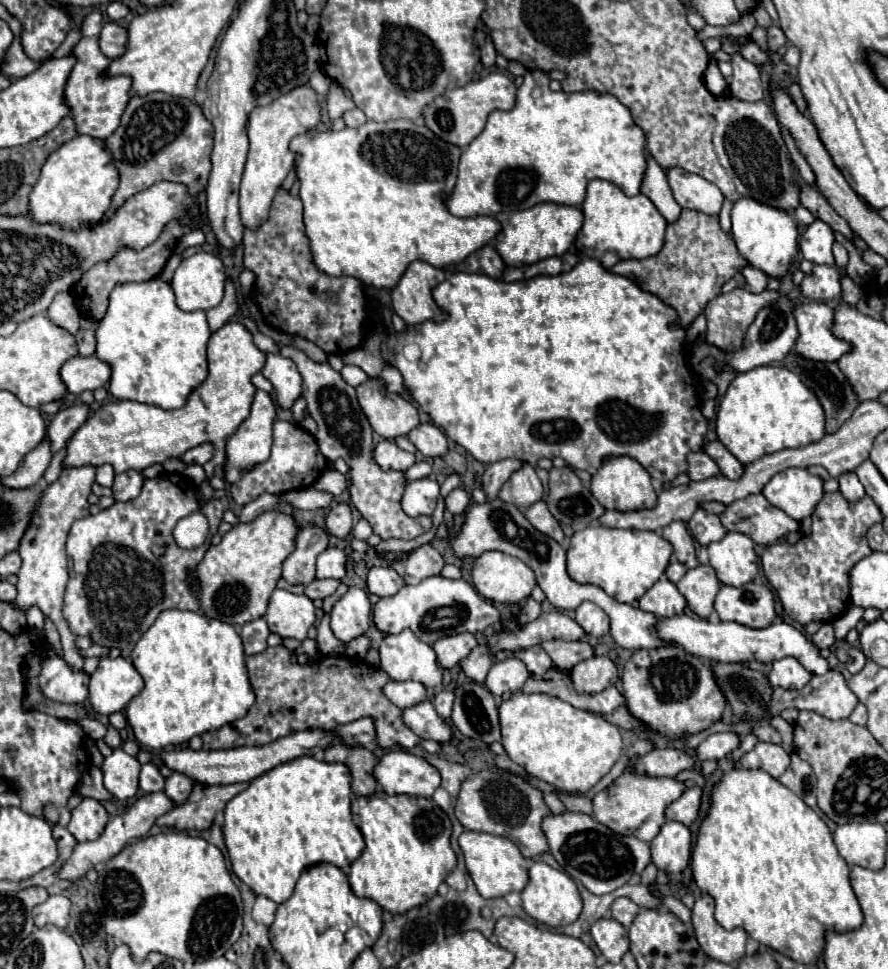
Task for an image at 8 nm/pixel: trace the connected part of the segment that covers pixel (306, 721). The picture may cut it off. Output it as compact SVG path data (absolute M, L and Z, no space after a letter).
M267 647L263 653L247 657L245 661L249 683L255 691L255 705L249 709L247 717L233 721L217 731L203 733L205 749L233 749L243 745L267 745L279 737L305 729L335 729L341 723L357 721L369 717L375 723L377 745L381 749L413 749L419 737L405 727L401 721L401 709L393 705L383 693L381 685L389 681L385 671L379 667L369 667L361 659L355 663L343 657L323 657L309 665L299 665L289 661L289 651L279 647Z

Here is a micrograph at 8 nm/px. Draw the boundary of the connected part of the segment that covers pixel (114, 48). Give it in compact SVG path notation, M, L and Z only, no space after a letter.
M105 23L105 27L101 29L99 47L105 57L119 57L121 49L125 49L125 29L117 23Z

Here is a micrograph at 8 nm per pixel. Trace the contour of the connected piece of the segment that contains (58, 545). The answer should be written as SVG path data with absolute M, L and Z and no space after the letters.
M95 467L63 469L59 479L53 485L47 485L43 489L43 499L41 499L37 511L33 513L33 521L31 521L29 529L25 531L25 537L21 539L21 545L19 545L19 555L23 559L23 565L17 575L19 577L17 597L13 601L15 609L25 613L29 607L39 607L41 613L53 621L53 625L57 627L57 631L61 635L63 661L73 671L83 669L83 657L79 655L79 649L75 647L75 637L73 637L73 633L69 633L69 627L65 625L65 617L61 613L63 593L65 593L65 585L69 579L65 539L67 539L67 533L69 533L73 521L89 515L87 497L91 493L93 477L95 477Z

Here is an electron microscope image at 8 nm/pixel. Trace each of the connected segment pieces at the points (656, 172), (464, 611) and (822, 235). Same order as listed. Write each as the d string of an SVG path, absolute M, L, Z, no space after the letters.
M651 155L647 157L647 167L645 167L643 181L641 181L641 193L651 199L651 203L659 209L659 213L669 223L679 217L681 207L673 199L673 193L669 189L667 177L665 177L665 171L659 167L659 163Z
M441 575L435 577L427 577L423 579L419 585L405 585L401 587L395 595L391 597L381 597L375 605L373 605L373 623L375 627L385 633L385 635L397 635L403 629L411 629L415 633L415 637L427 645L433 645L437 639L447 637L447 635L457 635L457 633L479 633L479 631L487 631L493 627L501 625L501 611L487 599L483 599L473 585L469 585L463 579L445 579Z
M817 219L813 225L809 225L801 239L799 239L799 251L801 255L815 263L815 265L835 265L833 261L833 253L831 253L831 245L833 245L835 237L833 237L833 229L829 225L825 225L821 219Z

